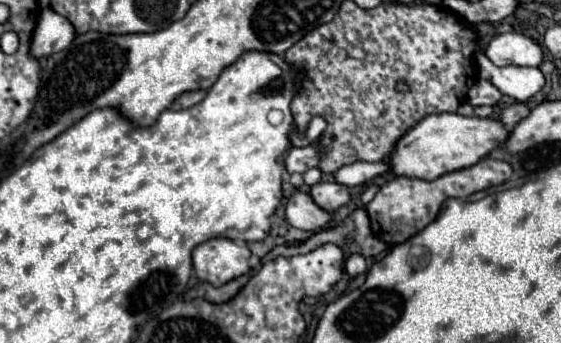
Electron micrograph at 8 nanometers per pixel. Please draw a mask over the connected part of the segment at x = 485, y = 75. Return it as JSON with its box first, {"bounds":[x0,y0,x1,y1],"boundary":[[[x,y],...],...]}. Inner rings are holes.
{"bounds":[475,49,545,101],"boundary":[[[479,49],[475,51],[475,61],[479,77],[491,81],[503,95],[509,95],[515,101],[527,101],[545,83],[545,77],[537,67],[497,67]]]}

